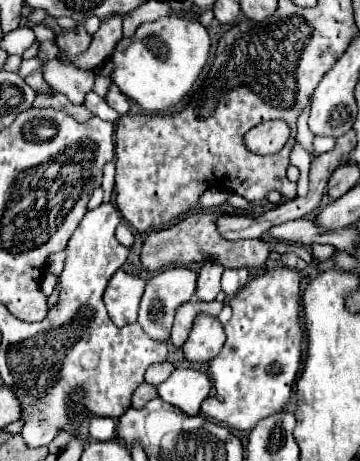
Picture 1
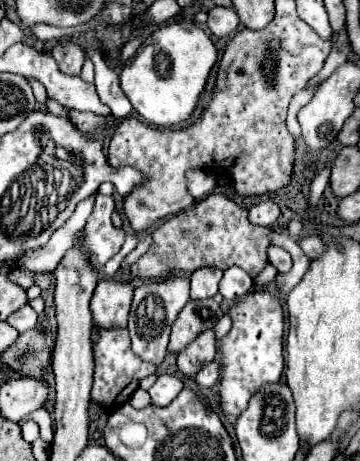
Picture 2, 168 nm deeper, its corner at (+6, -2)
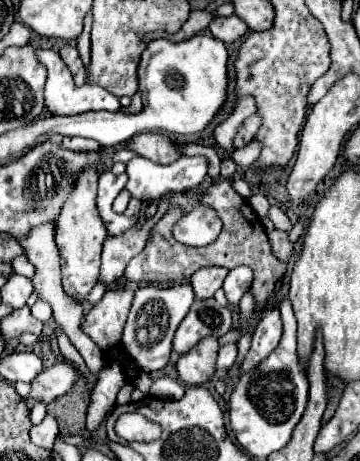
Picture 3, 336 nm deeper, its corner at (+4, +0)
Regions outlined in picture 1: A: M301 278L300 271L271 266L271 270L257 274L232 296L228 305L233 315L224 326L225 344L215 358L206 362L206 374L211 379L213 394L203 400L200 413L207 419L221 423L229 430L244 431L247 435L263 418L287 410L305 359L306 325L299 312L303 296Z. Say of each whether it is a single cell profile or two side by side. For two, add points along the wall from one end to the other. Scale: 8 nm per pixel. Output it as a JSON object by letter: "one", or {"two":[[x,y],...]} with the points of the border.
{"A":"one"}

